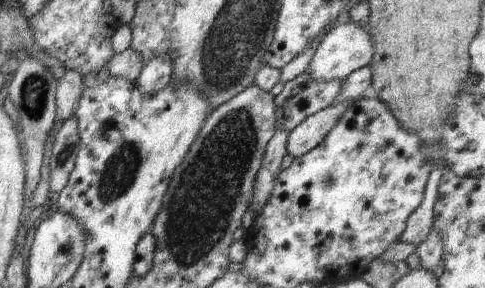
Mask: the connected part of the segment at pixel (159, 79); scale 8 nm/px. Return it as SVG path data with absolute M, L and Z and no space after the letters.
M169 53L153 57L149 63L141 69L141 74L136 80L139 91L143 93L157 93L166 89L173 77L173 61Z

